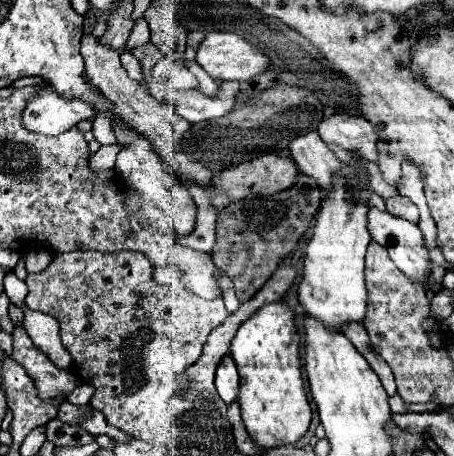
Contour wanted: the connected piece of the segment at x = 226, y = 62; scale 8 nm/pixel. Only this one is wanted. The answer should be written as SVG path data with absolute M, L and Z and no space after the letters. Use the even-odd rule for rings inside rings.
M210 31L206 34L206 38L200 42L198 52L196 52L196 62L212 76L212 78L220 78L220 80L250 80L254 78L258 72L268 68L268 58L256 48L252 46L248 40L240 38L235 32L228 31Z

